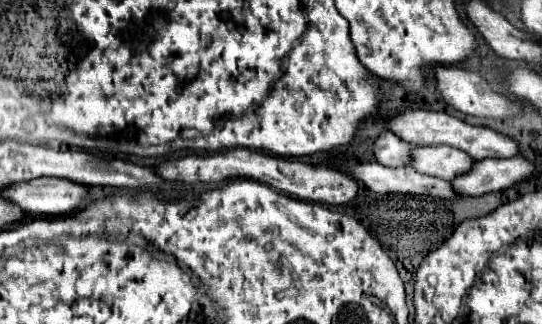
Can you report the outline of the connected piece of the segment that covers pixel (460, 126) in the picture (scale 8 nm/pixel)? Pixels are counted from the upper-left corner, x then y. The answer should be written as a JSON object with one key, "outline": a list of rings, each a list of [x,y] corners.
{"outline":[[[416,109],[416,111],[406,111],[400,115],[394,115],[386,121],[386,129],[410,145],[450,145],[450,147],[456,147],[456,149],[468,153],[476,161],[486,159],[486,157],[514,157],[514,155],[518,155],[516,141],[512,141],[488,127],[472,127],[472,125],[460,121],[458,117],[452,117],[446,113],[436,113],[436,111]]]}

